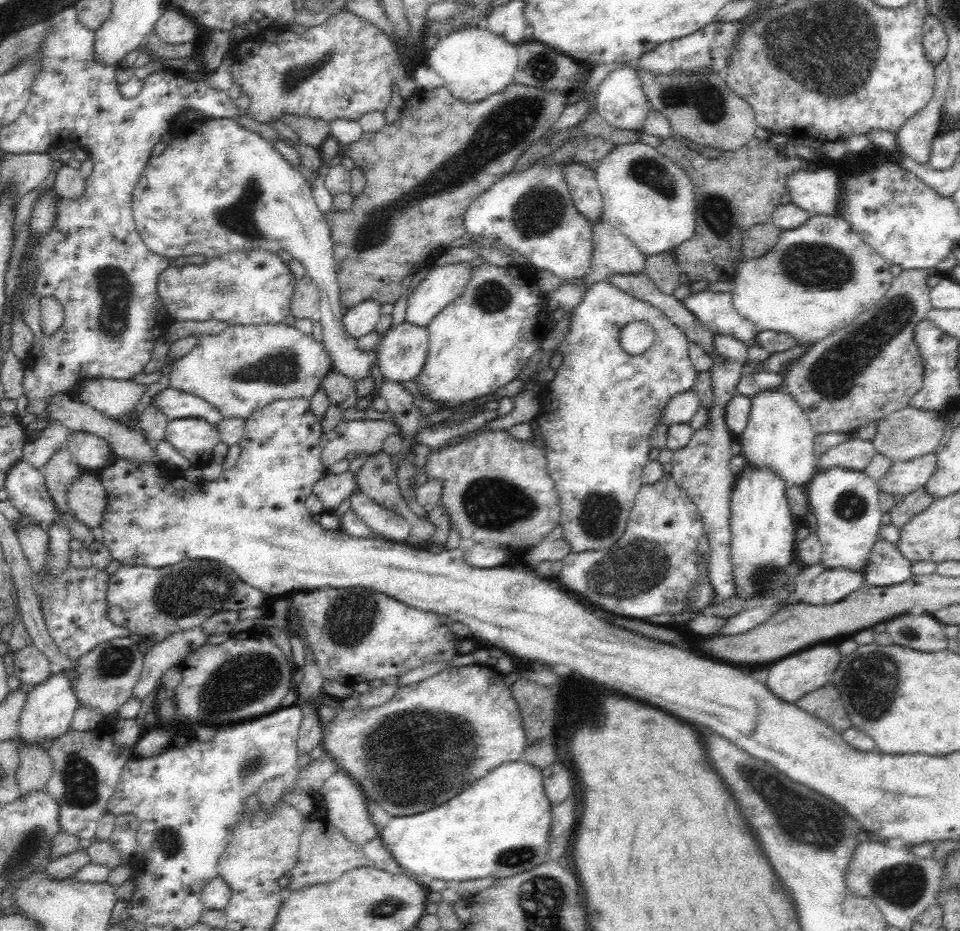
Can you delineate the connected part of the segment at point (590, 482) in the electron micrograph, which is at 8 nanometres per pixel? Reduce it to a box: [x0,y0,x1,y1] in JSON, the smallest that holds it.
[536,281,699,552]

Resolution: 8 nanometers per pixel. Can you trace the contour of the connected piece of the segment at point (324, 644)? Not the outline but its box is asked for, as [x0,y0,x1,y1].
[291,587,460,687]

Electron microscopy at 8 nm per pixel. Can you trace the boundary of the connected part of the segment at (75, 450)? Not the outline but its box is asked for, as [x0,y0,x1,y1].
[65,431,113,471]

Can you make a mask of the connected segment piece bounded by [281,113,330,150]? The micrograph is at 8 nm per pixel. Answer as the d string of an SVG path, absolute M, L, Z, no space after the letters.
M282 113L281 120L296 132L303 144L319 150L325 139L330 136L328 123L318 117Z

